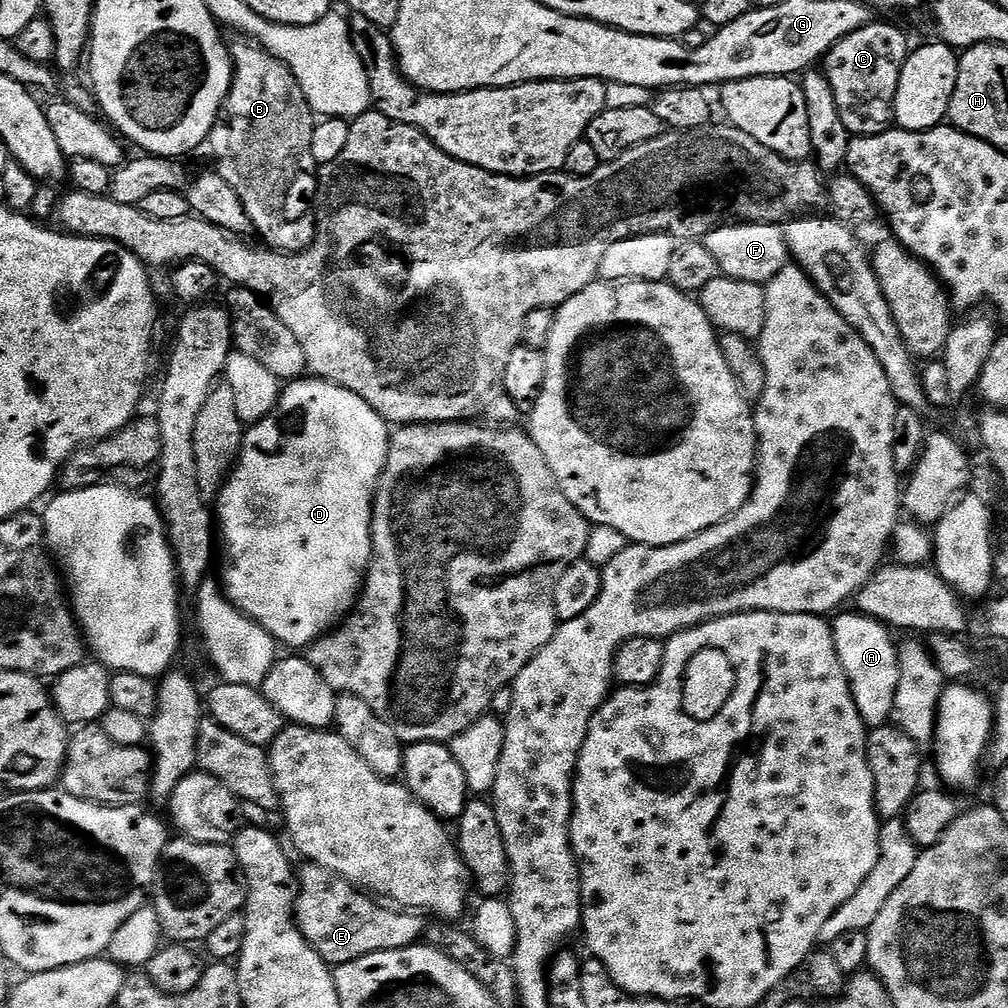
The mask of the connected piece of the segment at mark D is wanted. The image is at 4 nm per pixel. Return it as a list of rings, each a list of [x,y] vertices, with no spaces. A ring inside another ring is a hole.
[[[319,378],[293,380],[281,391],[272,415],[251,425],[244,433],[240,447],[240,459],[232,469],[231,476],[224,484],[214,504],[214,516],[218,521],[218,536],[224,539],[224,576],[222,587],[229,600],[258,626],[265,628],[281,645],[289,644],[289,649],[304,650],[318,637],[332,631],[353,608],[360,598],[366,583],[368,564],[372,560],[372,501],[376,498],[376,488],[380,475],[384,472],[388,457],[389,425],[358,394],[342,386]]]

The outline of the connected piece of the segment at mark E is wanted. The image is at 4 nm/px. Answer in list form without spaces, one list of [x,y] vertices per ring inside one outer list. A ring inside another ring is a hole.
[[[305,863],[303,867],[298,872],[296,925],[306,942],[310,942],[310,946],[314,946],[316,953],[330,966],[354,962],[366,954],[408,948],[425,935],[423,915],[385,906],[346,878],[326,870],[326,866]]]

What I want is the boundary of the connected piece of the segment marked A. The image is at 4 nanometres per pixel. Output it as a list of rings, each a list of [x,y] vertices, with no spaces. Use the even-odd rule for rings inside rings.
[[[849,610],[845,616],[839,616],[835,617],[837,620],[831,621],[832,633],[836,653],[852,687],[858,714],[862,714],[869,729],[885,727],[892,720],[894,694],[900,681],[900,654],[897,641],[892,641],[893,633],[888,625],[880,624],[874,618],[861,616],[855,610]]]

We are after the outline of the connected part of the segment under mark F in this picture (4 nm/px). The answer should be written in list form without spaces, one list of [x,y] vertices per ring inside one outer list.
[[[747,222],[721,224],[720,227],[715,228],[709,236],[704,237],[702,243],[710,250],[714,262],[718,262],[718,266],[723,275],[736,278],[742,282],[754,282],[755,284],[767,285],[768,281],[773,280],[790,260],[788,247],[784,241],[783,227],[775,224],[750,224]]]

